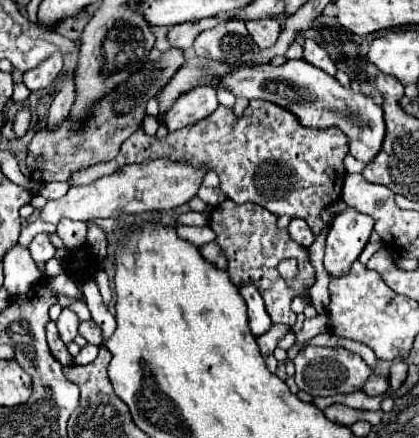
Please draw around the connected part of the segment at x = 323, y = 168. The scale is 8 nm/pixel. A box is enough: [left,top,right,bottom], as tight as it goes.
[68,100,348,234]

